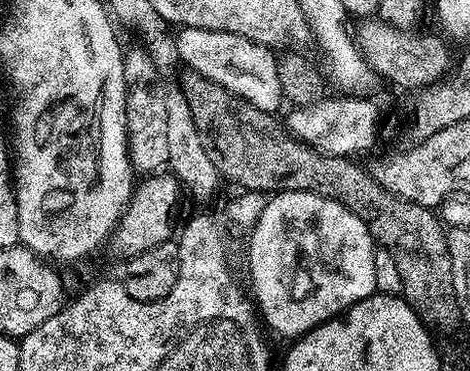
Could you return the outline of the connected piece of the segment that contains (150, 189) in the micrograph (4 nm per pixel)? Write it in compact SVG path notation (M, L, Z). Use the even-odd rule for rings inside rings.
M159 171L146 175L137 182L136 188L118 227L112 234L114 253L121 259L129 259L171 240L174 229L174 212L178 209L178 200L184 196L184 189L179 180L169 171Z

